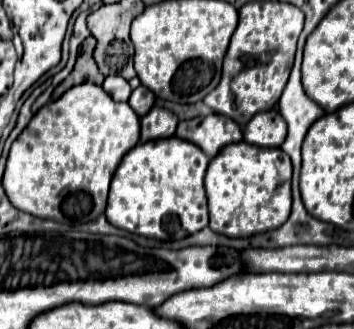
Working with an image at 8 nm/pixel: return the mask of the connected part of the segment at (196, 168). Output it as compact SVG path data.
M177 136L137 144L129 150L113 180L107 200L107 220L127 232L157 240L181 240L207 226L203 176L209 158L195 144Z

